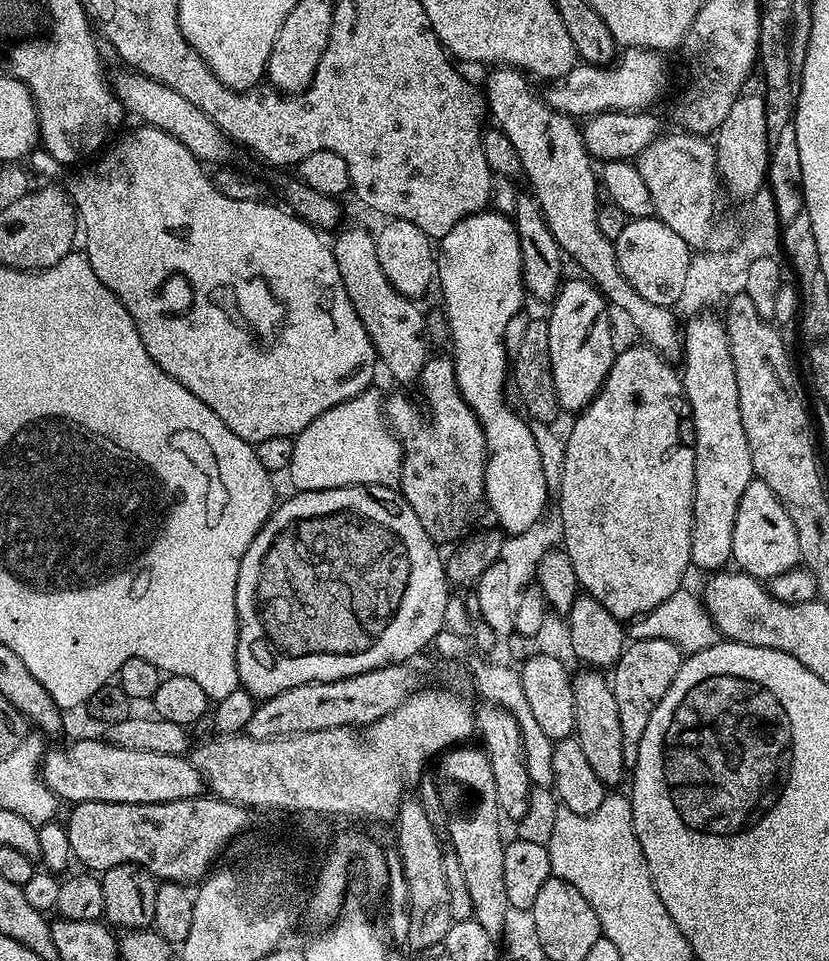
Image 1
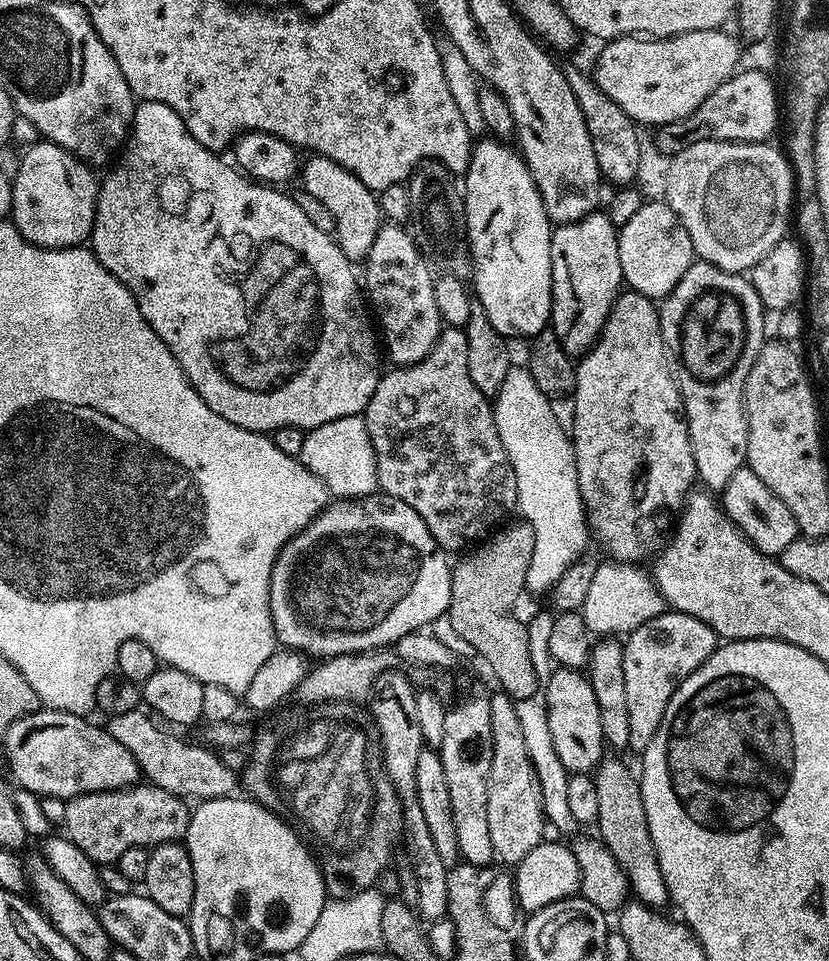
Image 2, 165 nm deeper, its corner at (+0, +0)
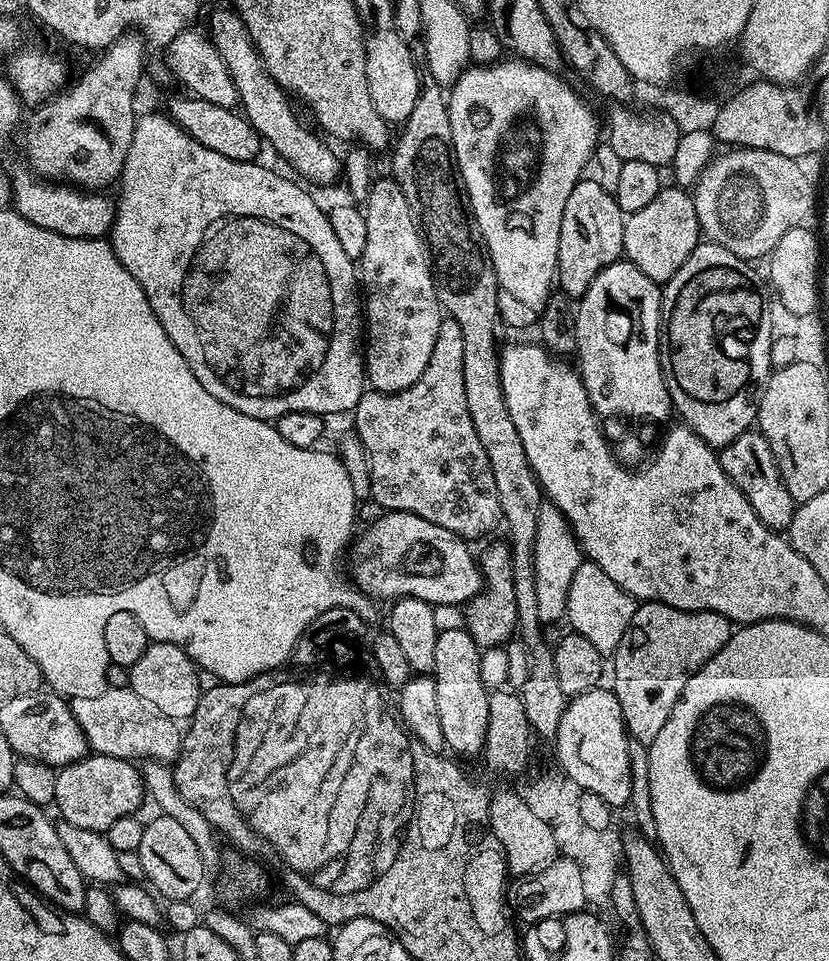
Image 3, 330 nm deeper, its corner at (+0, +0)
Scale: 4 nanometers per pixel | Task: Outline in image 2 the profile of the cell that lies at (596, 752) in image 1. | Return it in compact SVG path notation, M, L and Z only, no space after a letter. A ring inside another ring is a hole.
M616 754L605 755L594 770L594 779L598 786L598 818L595 827L600 828L599 839L603 840L610 850L610 854L614 854L614 858L622 866L628 879L631 895L648 908L660 910L664 908L663 904L669 903L668 891L666 890L666 882L662 882L662 870L658 870L658 854L654 854L654 842L650 842L650 826L646 822L646 806L642 806L640 781L637 773L633 769L631 772L619 758L621 757Z

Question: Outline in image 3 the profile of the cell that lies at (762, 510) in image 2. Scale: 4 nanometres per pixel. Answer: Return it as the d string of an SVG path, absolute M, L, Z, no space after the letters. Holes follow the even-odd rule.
M759 430L743 432L741 436L734 438L734 442L719 449L718 459L722 470L726 470L730 482L734 482L734 486L738 486L738 490L742 490L746 502L750 502L750 506L754 506L754 514L758 514L761 522L767 528L773 528L776 532L783 533L794 518L798 501L790 498L790 490L786 490L776 469L770 442L766 442L763 434Z

